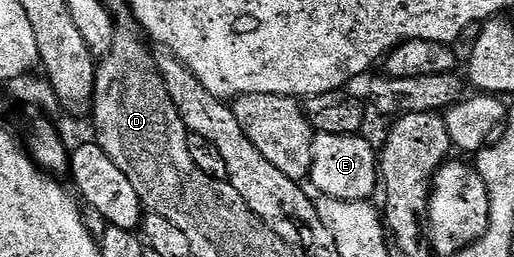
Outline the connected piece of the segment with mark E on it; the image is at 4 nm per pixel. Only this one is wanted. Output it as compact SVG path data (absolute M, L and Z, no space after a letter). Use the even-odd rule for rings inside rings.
M318 134L314 138L314 153L312 154L312 166L310 167L309 183L314 183L313 191L323 196L330 196L333 200L370 200L373 197L374 187L380 184L380 156L368 141L365 135L337 136L336 134Z

